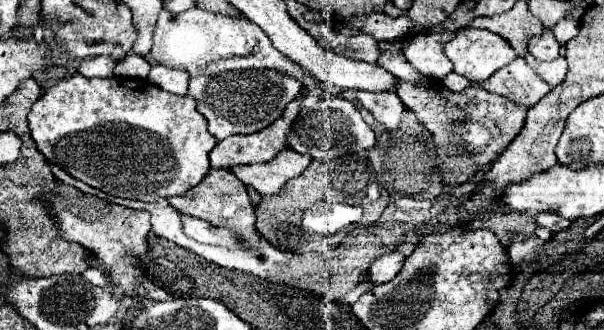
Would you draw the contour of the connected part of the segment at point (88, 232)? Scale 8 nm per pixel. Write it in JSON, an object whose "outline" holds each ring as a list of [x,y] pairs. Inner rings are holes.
{"outline":[[[58,184],[58,194],[50,196],[48,202],[52,202],[52,216],[58,220],[62,236],[70,242],[78,242],[92,250],[94,258],[110,272],[110,280],[124,294],[130,296],[137,292],[137,279],[134,274],[146,260],[146,236],[150,230],[150,214],[82,194],[80,190],[68,184]]]}

